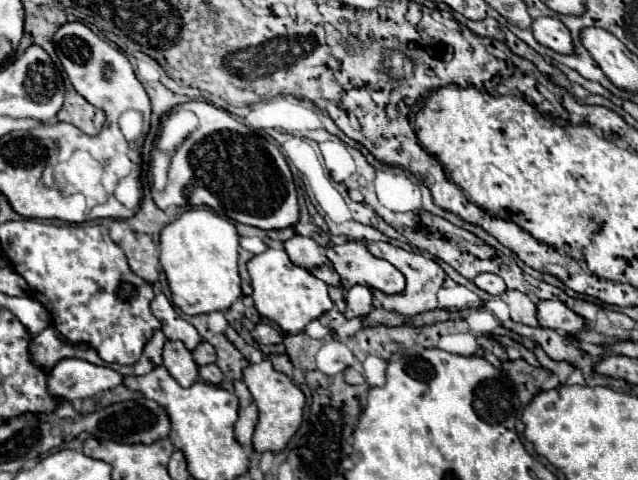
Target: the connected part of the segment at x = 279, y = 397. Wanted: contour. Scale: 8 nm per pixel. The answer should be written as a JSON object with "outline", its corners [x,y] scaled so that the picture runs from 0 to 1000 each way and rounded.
{"outline":[[[414,748],[404,760],[389,760],[382,769],[382,798],[386,798],[389,815],[395,819],[401,848],[404,848],[404,885],[401,885],[398,910],[395,910],[398,935],[404,944],[442,940],[473,881],[476,835],[480,835],[476,819],[448,781],[429,773],[429,765],[420,748]]]}

